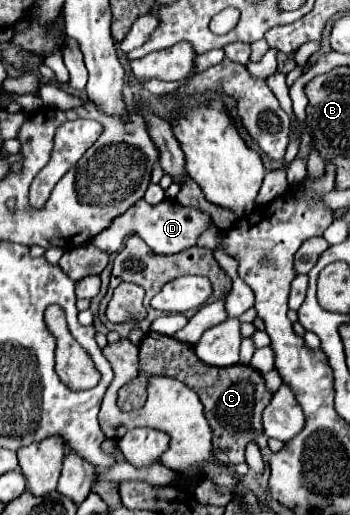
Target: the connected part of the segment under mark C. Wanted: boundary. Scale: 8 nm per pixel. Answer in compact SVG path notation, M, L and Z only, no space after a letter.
M148 332L140 344L140 372L140 382L144 382L148 376L162 374L174 376L190 386L204 402L204 414L214 430L216 458L224 464L246 462L246 444L262 432L262 410L272 400L272 394L264 394L264 378L258 370L244 364L234 364L228 368L208 366L196 358L196 352L190 344L158 332Z

